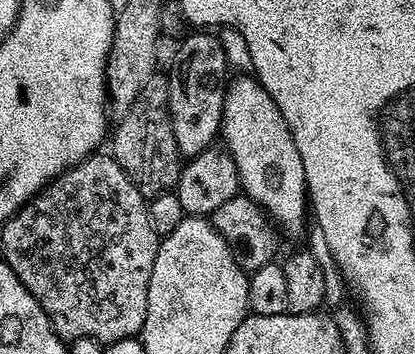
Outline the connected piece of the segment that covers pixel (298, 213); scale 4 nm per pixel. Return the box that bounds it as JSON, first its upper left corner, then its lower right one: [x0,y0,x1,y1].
[221,75,309,234]

